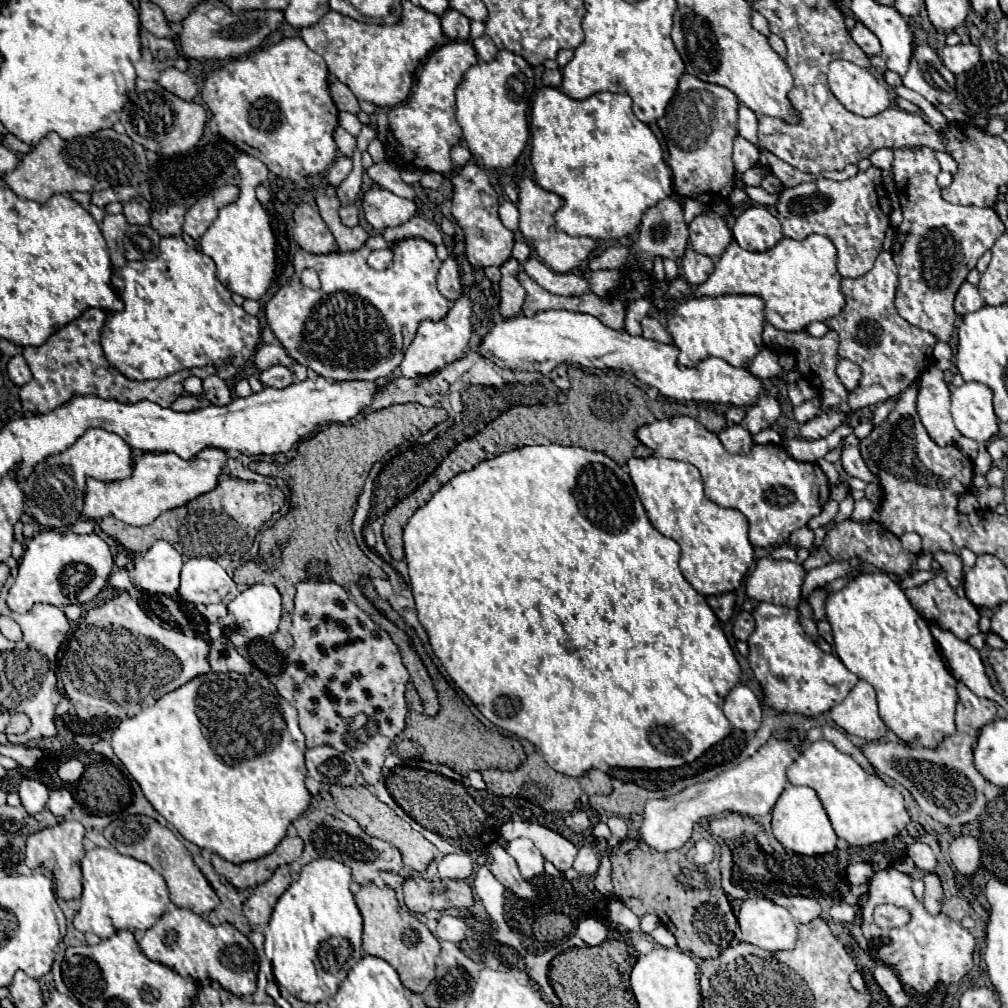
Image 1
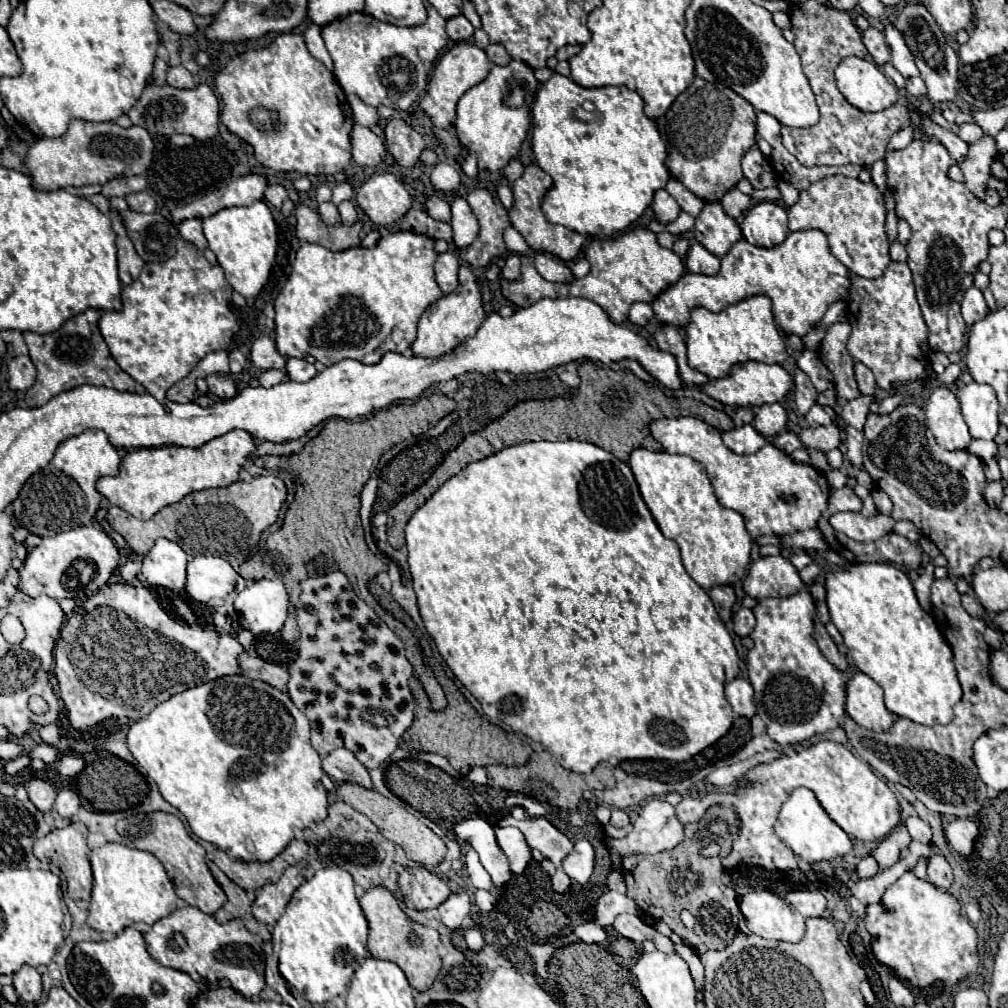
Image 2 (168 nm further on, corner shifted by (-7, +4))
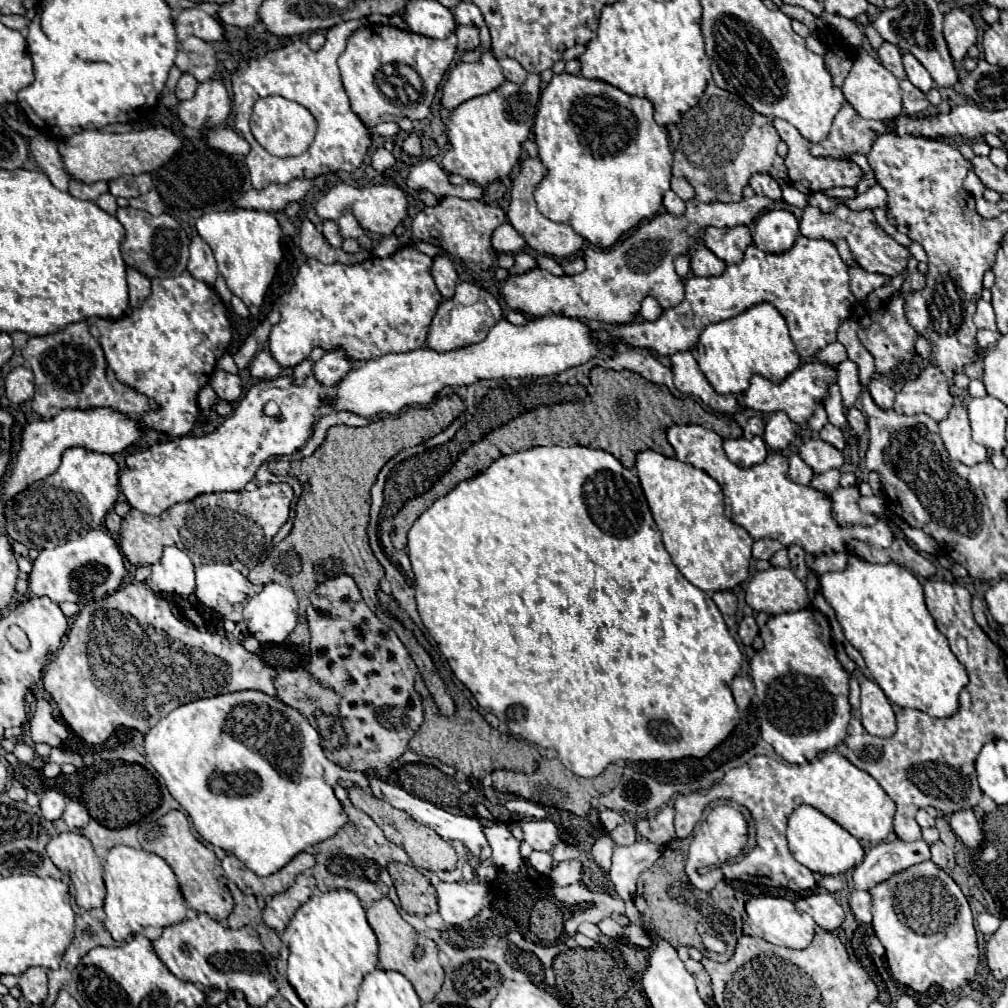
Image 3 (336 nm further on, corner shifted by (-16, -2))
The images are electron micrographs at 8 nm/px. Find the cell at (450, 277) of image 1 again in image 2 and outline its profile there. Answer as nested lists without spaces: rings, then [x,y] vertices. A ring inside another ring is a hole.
[[[453,252],[439,254],[435,262],[435,276],[437,276],[437,284],[443,290],[443,294],[451,294],[459,286],[457,268],[459,268],[459,258]]]

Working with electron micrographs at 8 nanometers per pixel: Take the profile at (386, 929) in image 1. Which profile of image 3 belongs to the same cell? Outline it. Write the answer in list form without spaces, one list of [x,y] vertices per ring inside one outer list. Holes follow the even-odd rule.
[[[382,898],[378,902],[372,902],[372,906],[366,910],[366,918],[378,938],[378,946],[380,946],[380,950],[378,950],[380,964],[378,966],[382,970],[400,972],[402,976],[406,976],[412,982],[412,986],[422,1002],[432,1002],[444,982],[444,970],[438,962],[436,944],[430,938],[418,934],[408,922],[404,922],[390,898]]]

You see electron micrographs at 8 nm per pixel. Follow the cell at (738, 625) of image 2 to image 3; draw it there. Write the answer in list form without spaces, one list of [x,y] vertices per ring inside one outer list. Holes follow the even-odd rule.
[[[752,616],[742,618],[742,622],[738,626],[738,636],[740,636],[744,646],[750,646],[752,640],[758,636],[758,624],[756,624],[756,620]]]

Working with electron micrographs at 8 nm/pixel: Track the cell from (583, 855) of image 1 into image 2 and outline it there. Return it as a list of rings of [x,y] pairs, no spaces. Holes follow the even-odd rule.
[[[587,840],[575,842],[573,852],[565,858],[563,868],[569,878],[577,880],[581,886],[585,886],[593,874],[595,868],[595,850]]]

